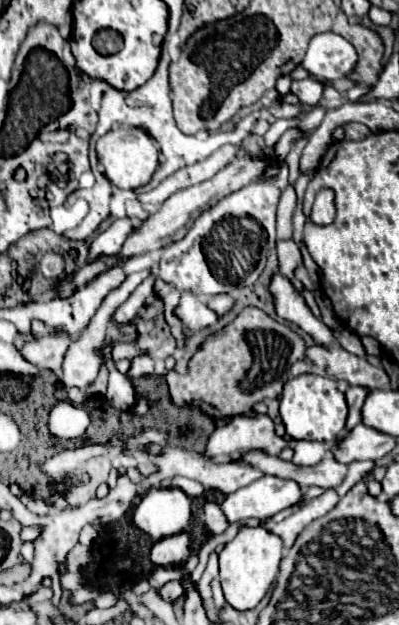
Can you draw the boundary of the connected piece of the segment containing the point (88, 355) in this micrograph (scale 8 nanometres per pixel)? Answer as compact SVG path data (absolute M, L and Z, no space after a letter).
M135 272L135 274L129 274L129 276L125 278L125 282L105 298L103 306L101 306L99 312L93 316L93 320L89 322L87 330L83 330L83 332L79 334L79 338L69 346L69 352L67 352L67 356L65 356L65 360L63 360L63 366L61 366L61 378L59 378L59 384L57 384L57 386L63 386L63 388L67 388L67 390L73 388L73 386L75 386L75 388L81 388L81 390L87 390L87 388L95 382L97 372L99 372L99 366L103 364L99 350L101 350L101 346L103 346L103 342L105 342L105 328L107 328L107 322L113 318L115 310L129 298L129 294L147 278L147 274L149 274L149 272Z

